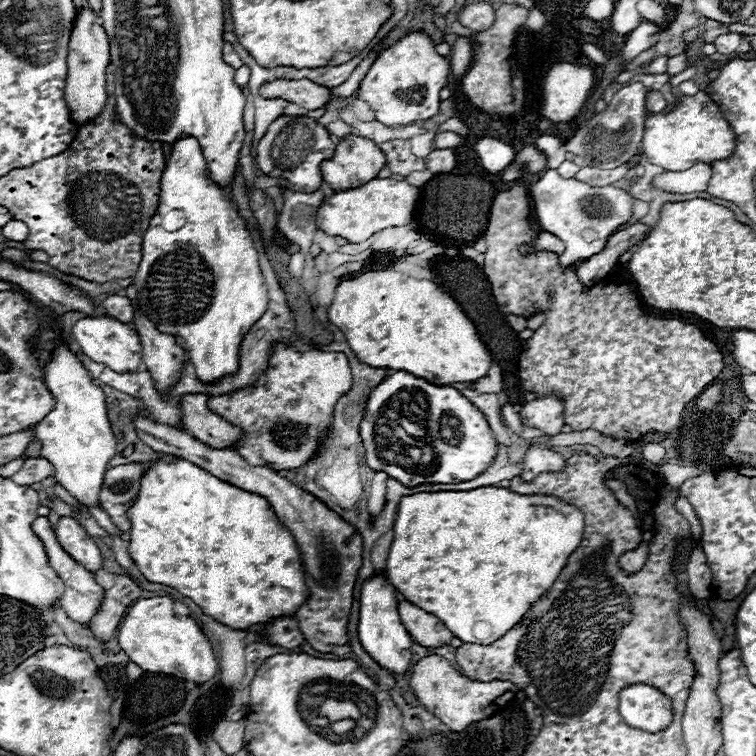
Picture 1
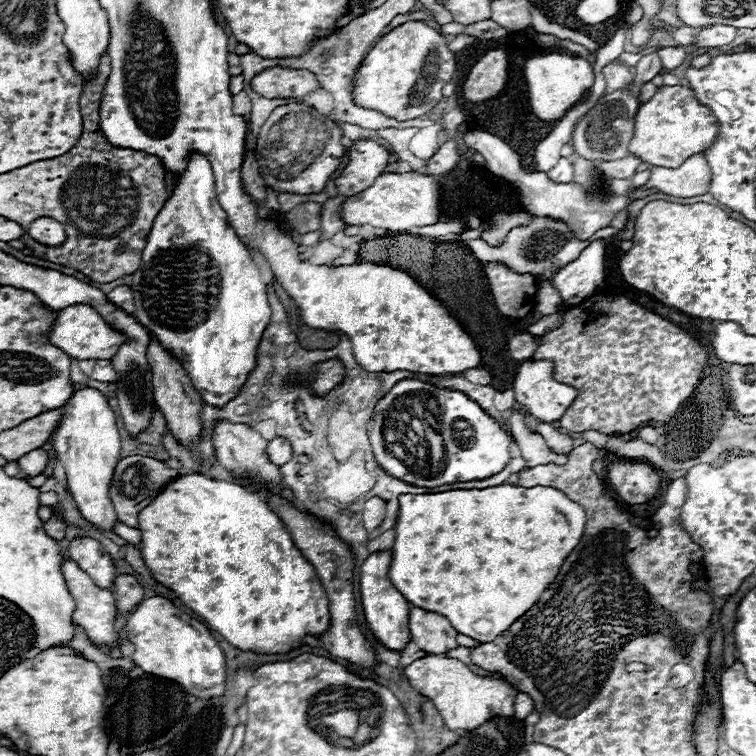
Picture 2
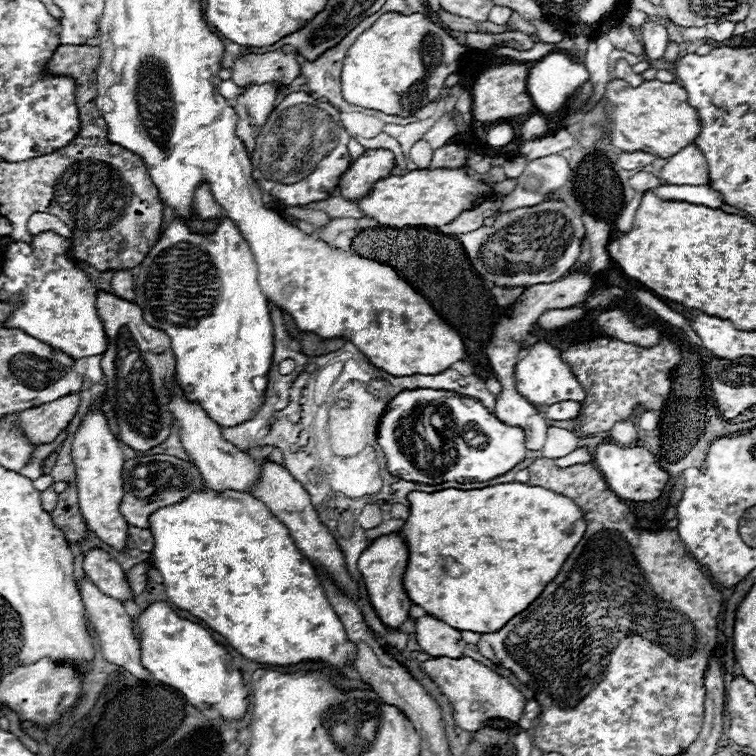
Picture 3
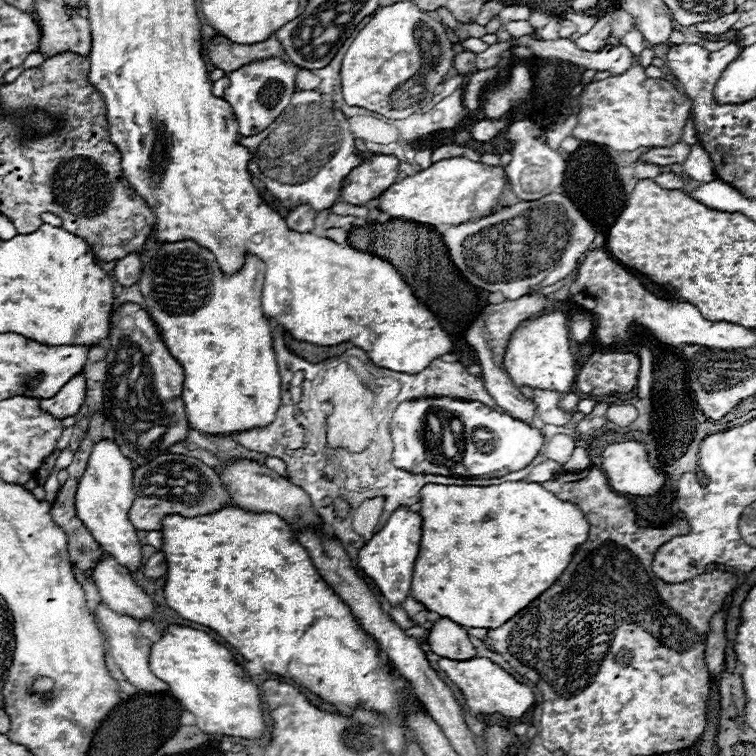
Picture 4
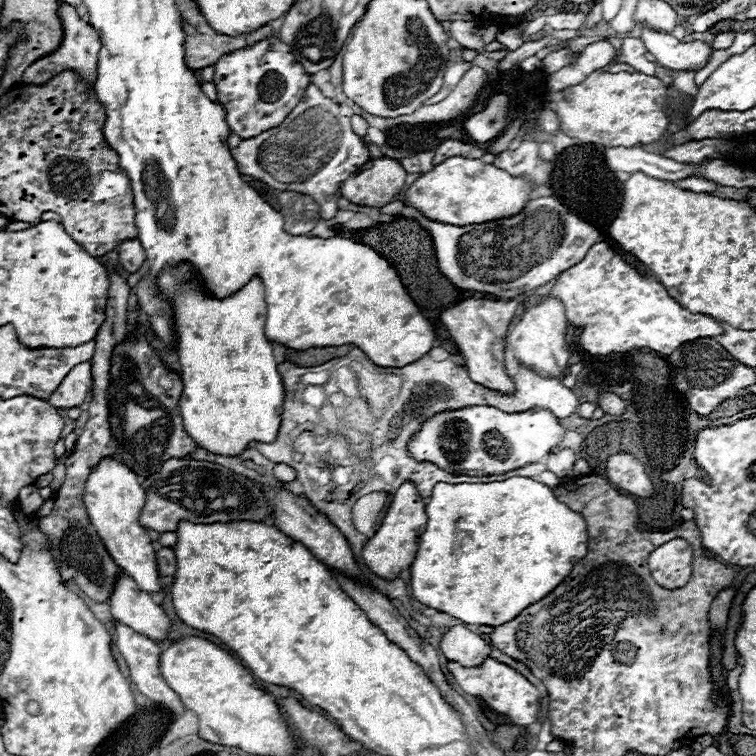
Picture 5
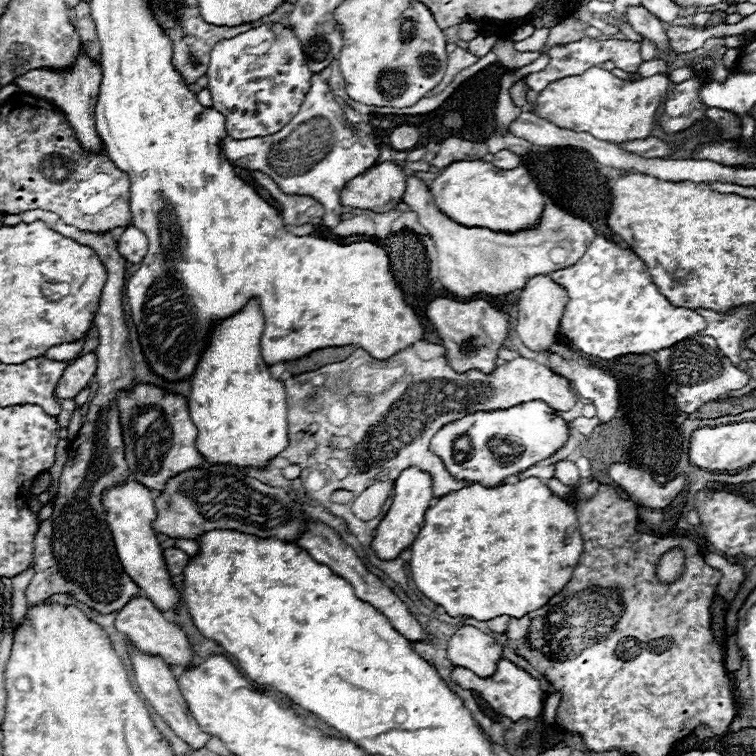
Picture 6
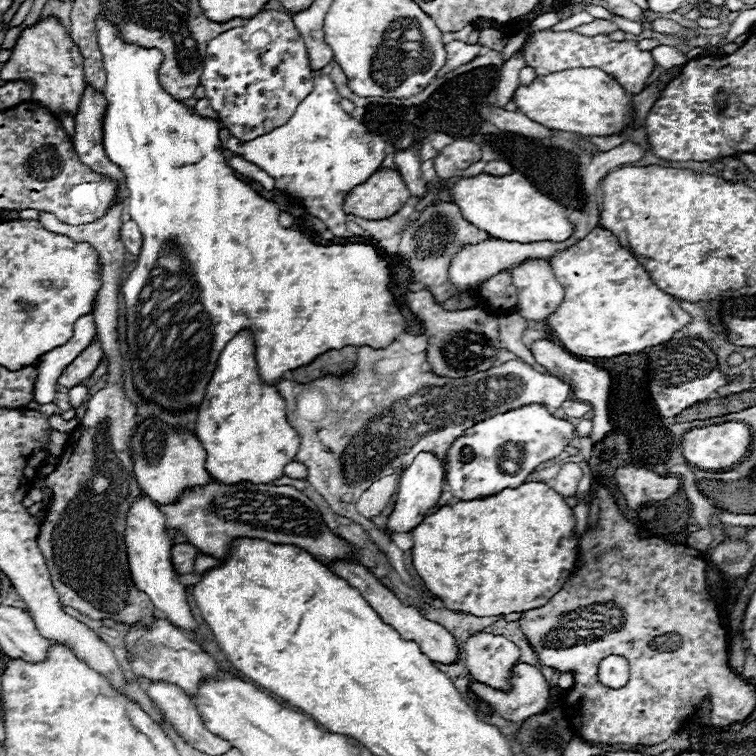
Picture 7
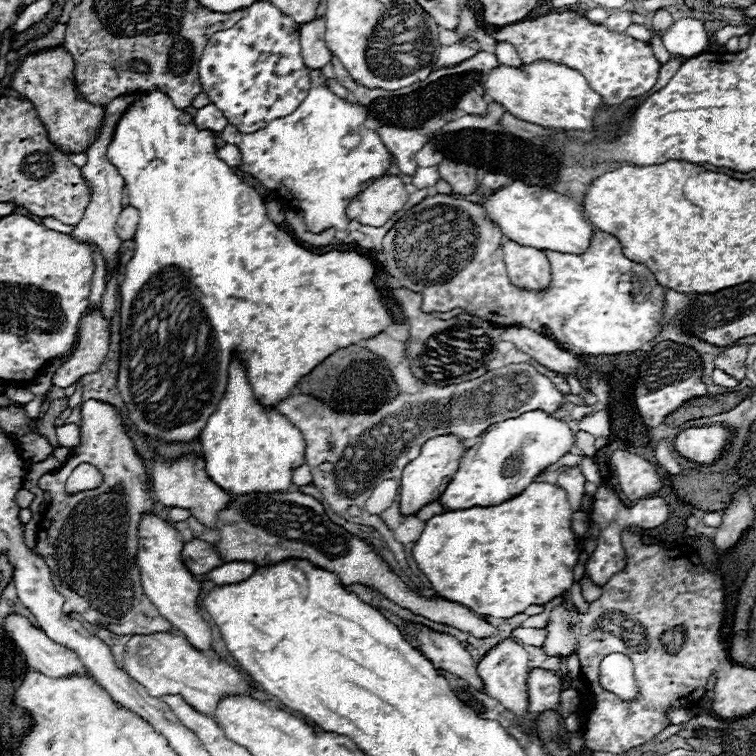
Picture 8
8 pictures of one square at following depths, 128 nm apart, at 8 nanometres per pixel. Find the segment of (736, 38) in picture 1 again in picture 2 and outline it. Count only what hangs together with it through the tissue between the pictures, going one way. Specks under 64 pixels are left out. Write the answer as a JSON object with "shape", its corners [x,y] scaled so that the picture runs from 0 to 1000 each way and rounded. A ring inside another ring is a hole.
{"shape":[[[947,32],[942,37],[934,37],[931,42],[926,42],[923,56],[918,61],[931,61],[931,63],[950,63],[950,61],[960,61],[974,50],[974,37],[971,34],[955,34]]]}

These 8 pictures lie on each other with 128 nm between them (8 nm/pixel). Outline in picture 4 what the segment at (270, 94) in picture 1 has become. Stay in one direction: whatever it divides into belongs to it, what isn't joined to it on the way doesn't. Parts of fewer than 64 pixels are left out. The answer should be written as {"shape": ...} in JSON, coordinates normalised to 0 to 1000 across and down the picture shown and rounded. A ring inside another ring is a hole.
{"shape":[[[288,48],[288,50],[278,53],[278,58],[272,61],[272,71],[275,71],[275,79],[286,90],[296,93],[296,98],[304,98],[304,95],[310,95],[331,82],[339,82],[339,79],[376,77],[376,63],[365,53],[365,48],[357,48],[354,53],[331,58],[331,61],[310,58],[302,50]]]}

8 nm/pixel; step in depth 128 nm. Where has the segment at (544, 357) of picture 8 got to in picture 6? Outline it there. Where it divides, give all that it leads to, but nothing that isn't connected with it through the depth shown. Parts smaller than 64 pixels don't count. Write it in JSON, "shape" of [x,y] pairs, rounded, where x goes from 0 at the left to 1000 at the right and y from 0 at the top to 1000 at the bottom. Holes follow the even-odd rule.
{"shape":[[[733,466],[725,468],[728,487],[759,508],[762,521],[783,529],[791,540],[791,556],[804,558],[817,542],[817,511],[810,497],[802,497],[786,484],[772,484],[770,476],[749,476]]]}

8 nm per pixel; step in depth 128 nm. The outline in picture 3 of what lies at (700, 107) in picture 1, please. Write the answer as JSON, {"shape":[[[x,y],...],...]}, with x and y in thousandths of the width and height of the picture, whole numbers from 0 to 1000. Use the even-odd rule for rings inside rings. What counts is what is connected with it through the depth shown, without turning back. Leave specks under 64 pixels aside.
{"shape":[[[825,106],[804,108],[799,130],[804,132],[804,167],[810,190],[823,201],[854,201],[870,209],[886,212],[902,196],[913,193],[929,167],[921,143],[910,138],[907,119],[889,108],[878,111],[873,106],[854,106],[849,114],[836,116]]]}

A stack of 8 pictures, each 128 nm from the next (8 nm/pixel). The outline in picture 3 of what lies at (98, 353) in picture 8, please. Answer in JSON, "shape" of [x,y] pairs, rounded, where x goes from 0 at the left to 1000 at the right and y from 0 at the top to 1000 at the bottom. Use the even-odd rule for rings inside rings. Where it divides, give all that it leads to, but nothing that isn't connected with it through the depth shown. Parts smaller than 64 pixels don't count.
{"shape":[[[95,521],[69,534],[56,534],[32,542],[21,556],[24,566],[29,566],[29,571],[42,587],[66,587],[101,550],[103,534],[106,534],[106,524]]]}

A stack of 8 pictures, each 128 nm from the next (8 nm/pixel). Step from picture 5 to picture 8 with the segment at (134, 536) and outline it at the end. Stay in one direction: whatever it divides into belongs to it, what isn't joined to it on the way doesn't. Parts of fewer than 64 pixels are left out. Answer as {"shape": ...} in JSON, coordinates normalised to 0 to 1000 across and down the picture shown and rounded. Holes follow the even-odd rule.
{"shape":[[[188,680],[183,690],[183,728],[180,743],[185,749],[185,770],[196,794],[209,804],[209,810],[238,836],[246,847],[262,860],[278,860],[278,828],[270,823],[267,812],[262,810],[262,788],[265,788],[265,770],[249,757],[249,751],[238,741],[243,714],[241,709],[220,693],[206,680]]]}

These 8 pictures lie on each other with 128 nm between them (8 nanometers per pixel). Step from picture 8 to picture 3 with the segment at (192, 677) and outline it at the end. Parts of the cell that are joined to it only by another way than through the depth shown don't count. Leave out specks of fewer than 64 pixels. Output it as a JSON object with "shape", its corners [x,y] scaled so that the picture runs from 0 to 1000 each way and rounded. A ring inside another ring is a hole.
{"shape":[[[122,725],[111,730],[111,746],[108,746],[114,762],[146,791],[156,791],[159,796],[167,796],[175,791],[167,757],[159,751],[159,746],[138,728]]]}

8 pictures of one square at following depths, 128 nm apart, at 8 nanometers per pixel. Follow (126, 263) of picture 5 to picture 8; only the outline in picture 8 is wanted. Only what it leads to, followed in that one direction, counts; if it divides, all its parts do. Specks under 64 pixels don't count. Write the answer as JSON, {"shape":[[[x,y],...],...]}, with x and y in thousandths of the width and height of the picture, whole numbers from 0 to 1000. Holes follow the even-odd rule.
{"shape":[[[167,272],[159,280],[156,294],[153,294],[153,307],[156,307],[159,317],[177,317],[180,302],[183,302],[183,280],[180,280],[180,275]]]}

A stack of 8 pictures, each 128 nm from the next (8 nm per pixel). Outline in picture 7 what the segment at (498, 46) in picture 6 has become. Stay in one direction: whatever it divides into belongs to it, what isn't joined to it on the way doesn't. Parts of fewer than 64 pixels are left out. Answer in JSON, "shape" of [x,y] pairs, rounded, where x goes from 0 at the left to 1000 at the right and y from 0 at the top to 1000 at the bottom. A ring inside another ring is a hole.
{"shape":[[[680,69],[667,85],[664,85],[664,95],[661,95],[661,108],[659,108],[659,140],[664,143],[672,130],[680,124],[680,119],[685,116],[685,98],[688,93],[696,87],[696,79],[690,74],[690,69]]]}

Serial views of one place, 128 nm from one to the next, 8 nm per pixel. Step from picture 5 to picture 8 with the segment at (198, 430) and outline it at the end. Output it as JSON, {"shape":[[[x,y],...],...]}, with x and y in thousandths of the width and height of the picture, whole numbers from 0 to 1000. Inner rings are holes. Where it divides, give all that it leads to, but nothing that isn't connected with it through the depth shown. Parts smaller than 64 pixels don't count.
{"shape":[[[307,468],[296,524],[304,537],[288,537],[265,571],[275,630],[302,653],[384,648],[389,619],[402,614],[402,579],[365,540],[349,540],[333,519],[320,476]]]}

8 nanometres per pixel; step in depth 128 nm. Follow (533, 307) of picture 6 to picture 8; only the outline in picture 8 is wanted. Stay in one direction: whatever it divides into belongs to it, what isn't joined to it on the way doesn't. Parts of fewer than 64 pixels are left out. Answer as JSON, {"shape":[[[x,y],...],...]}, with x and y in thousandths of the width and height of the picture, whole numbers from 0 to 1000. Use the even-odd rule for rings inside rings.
{"shape":[[[669,317],[664,331],[669,360],[677,376],[706,386],[720,386],[728,378],[730,360],[725,341],[717,331],[688,325],[677,317]]]}

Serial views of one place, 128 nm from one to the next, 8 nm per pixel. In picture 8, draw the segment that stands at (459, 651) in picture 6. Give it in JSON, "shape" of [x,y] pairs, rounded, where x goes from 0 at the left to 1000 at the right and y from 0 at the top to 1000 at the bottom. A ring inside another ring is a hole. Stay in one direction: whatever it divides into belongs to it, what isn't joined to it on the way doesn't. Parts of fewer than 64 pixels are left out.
{"shape":[[[677,844],[661,847],[653,857],[648,857],[648,860],[635,870],[635,876],[630,878],[630,889],[632,889],[632,894],[635,894],[638,902],[640,902],[640,913],[643,913],[651,923],[661,926],[675,942],[683,944],[683,950],[688,952],[693,968],[696,968],[698,960],[701,960],[701,966],[704,966],[704,958],[706,958],[706,955],[698,955],[698,952],[696,952],[696,947],[698,947],[698,944],[696,944],[696,934],[698,934],[698,915],[696,915],[698,865],[696,865],[696,860],[693,860],[688,852],[683,852]]]}

